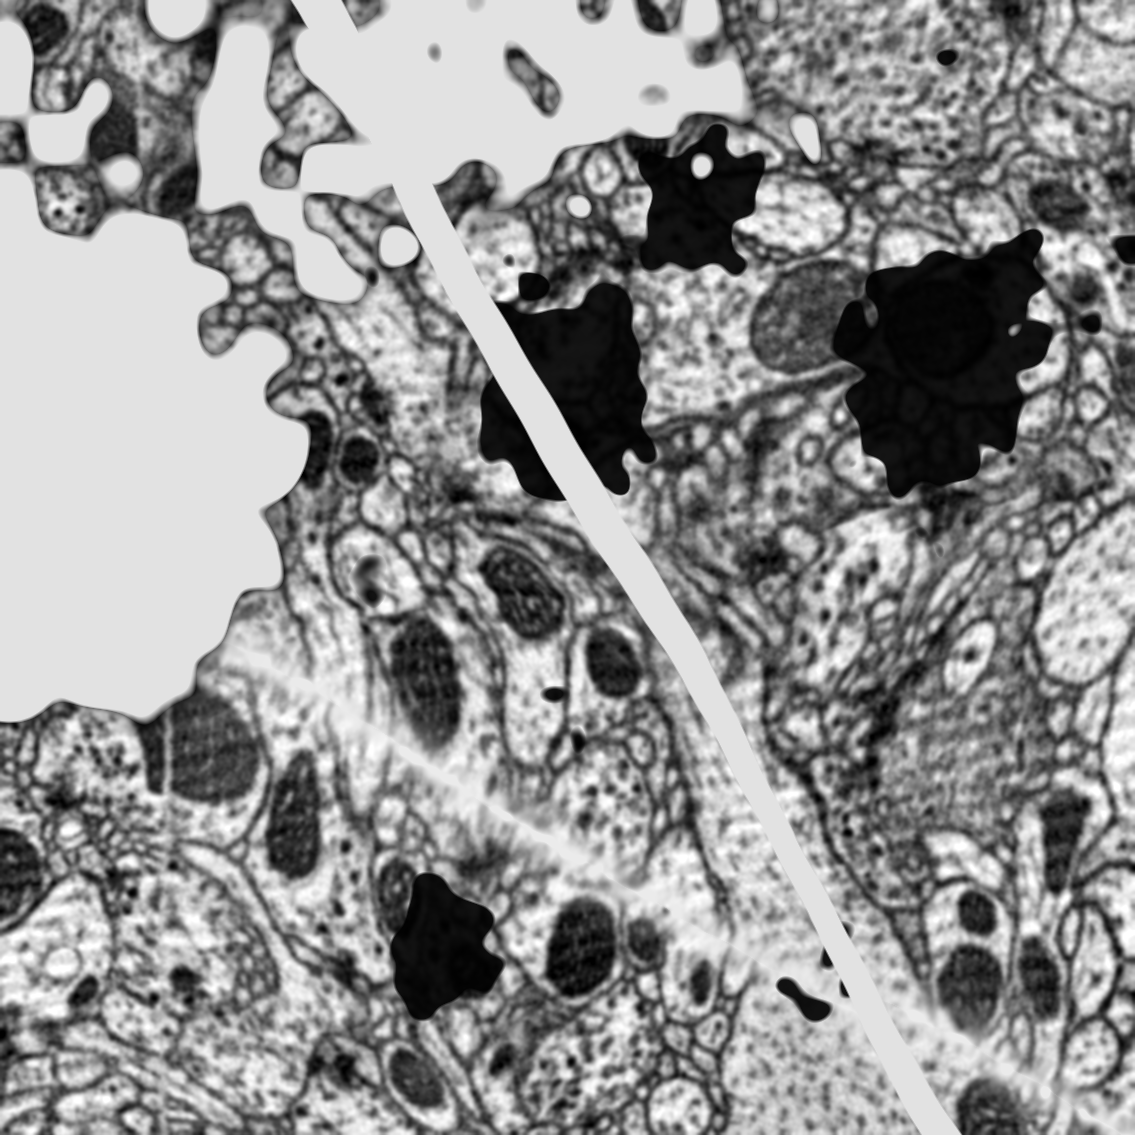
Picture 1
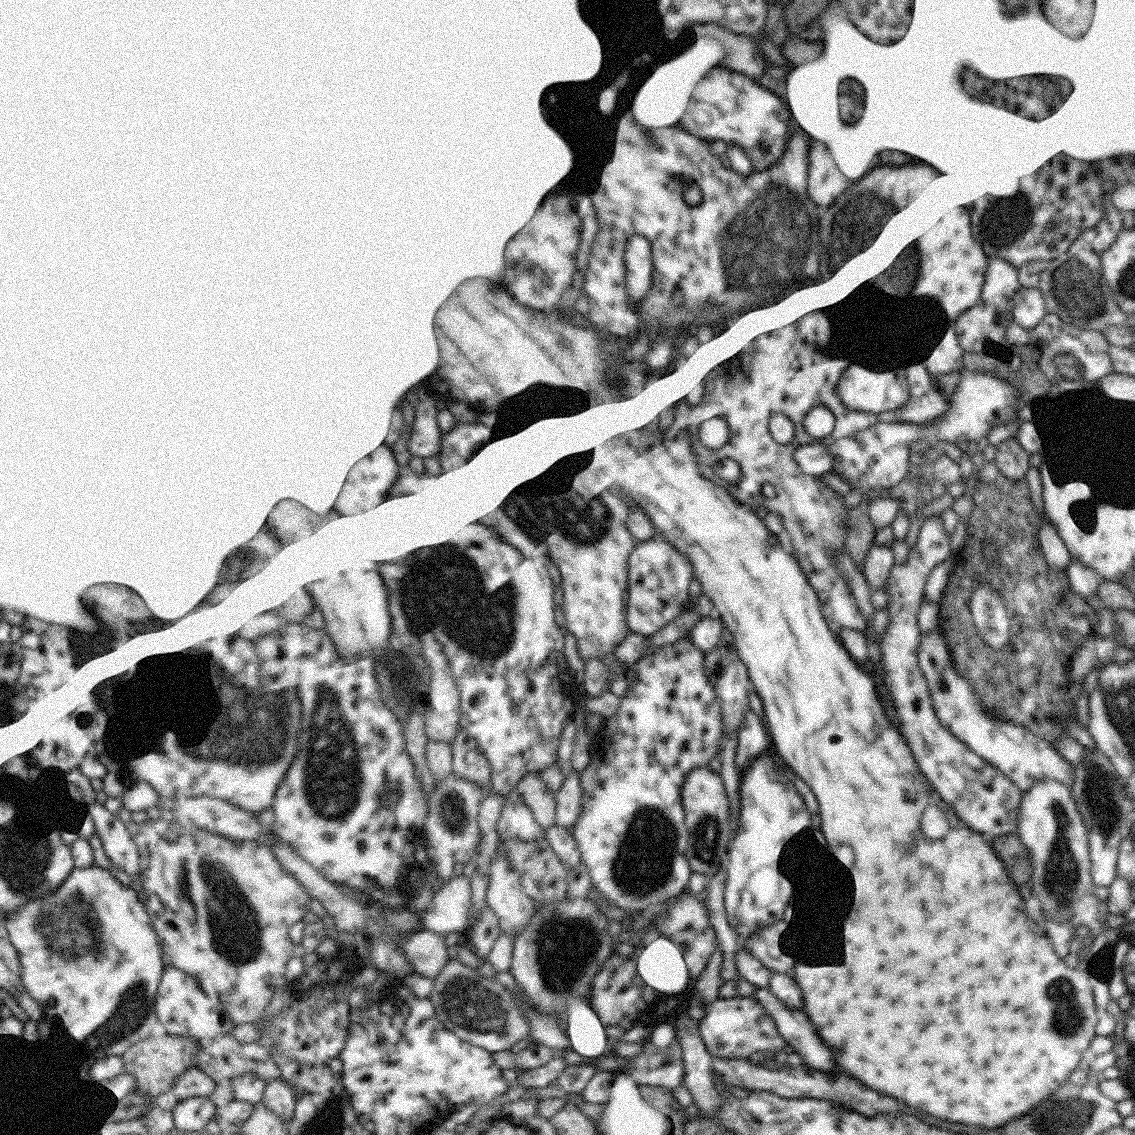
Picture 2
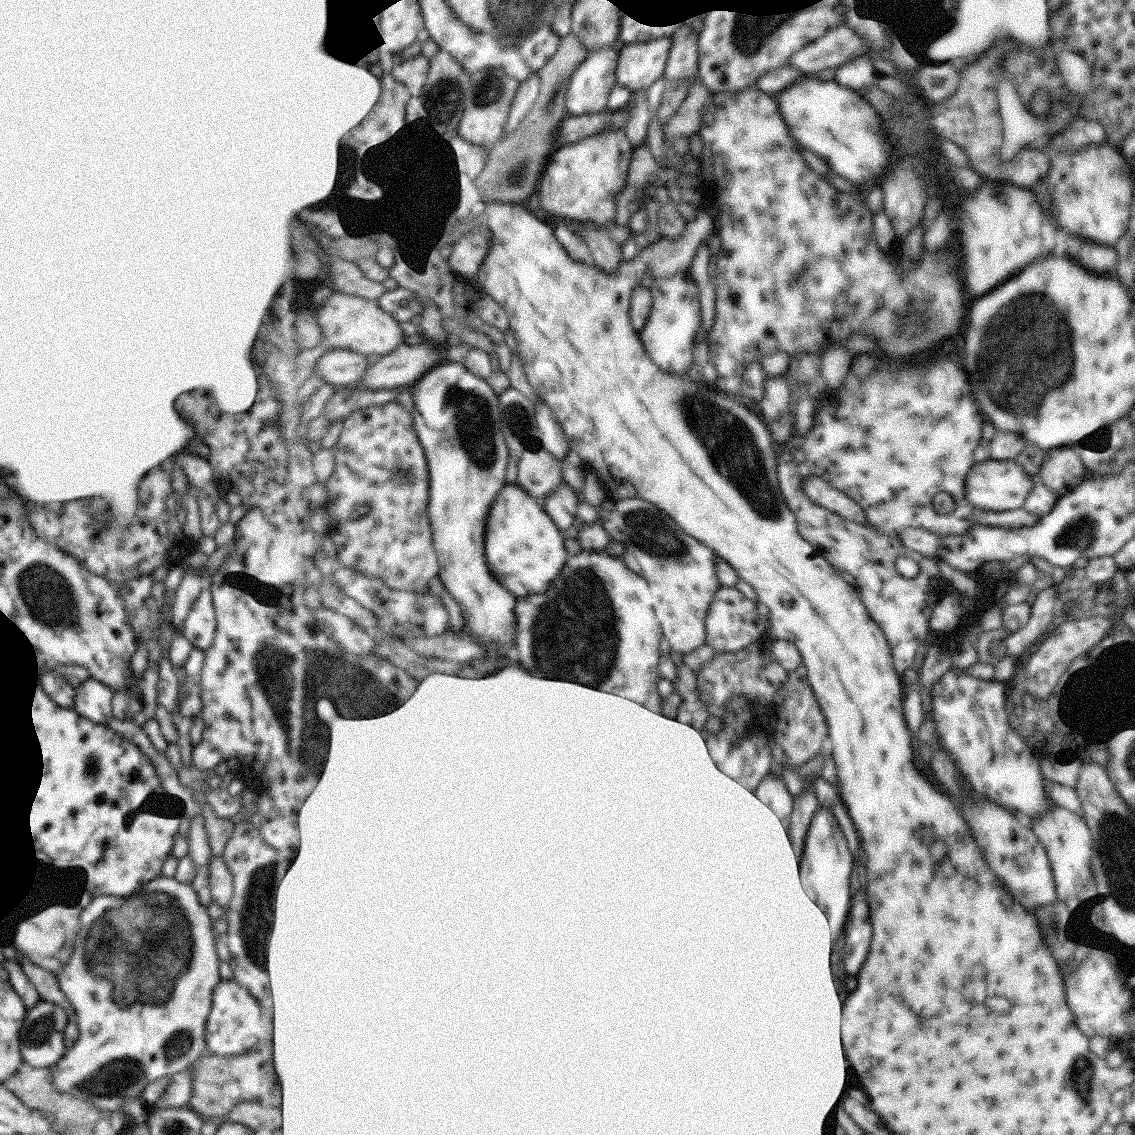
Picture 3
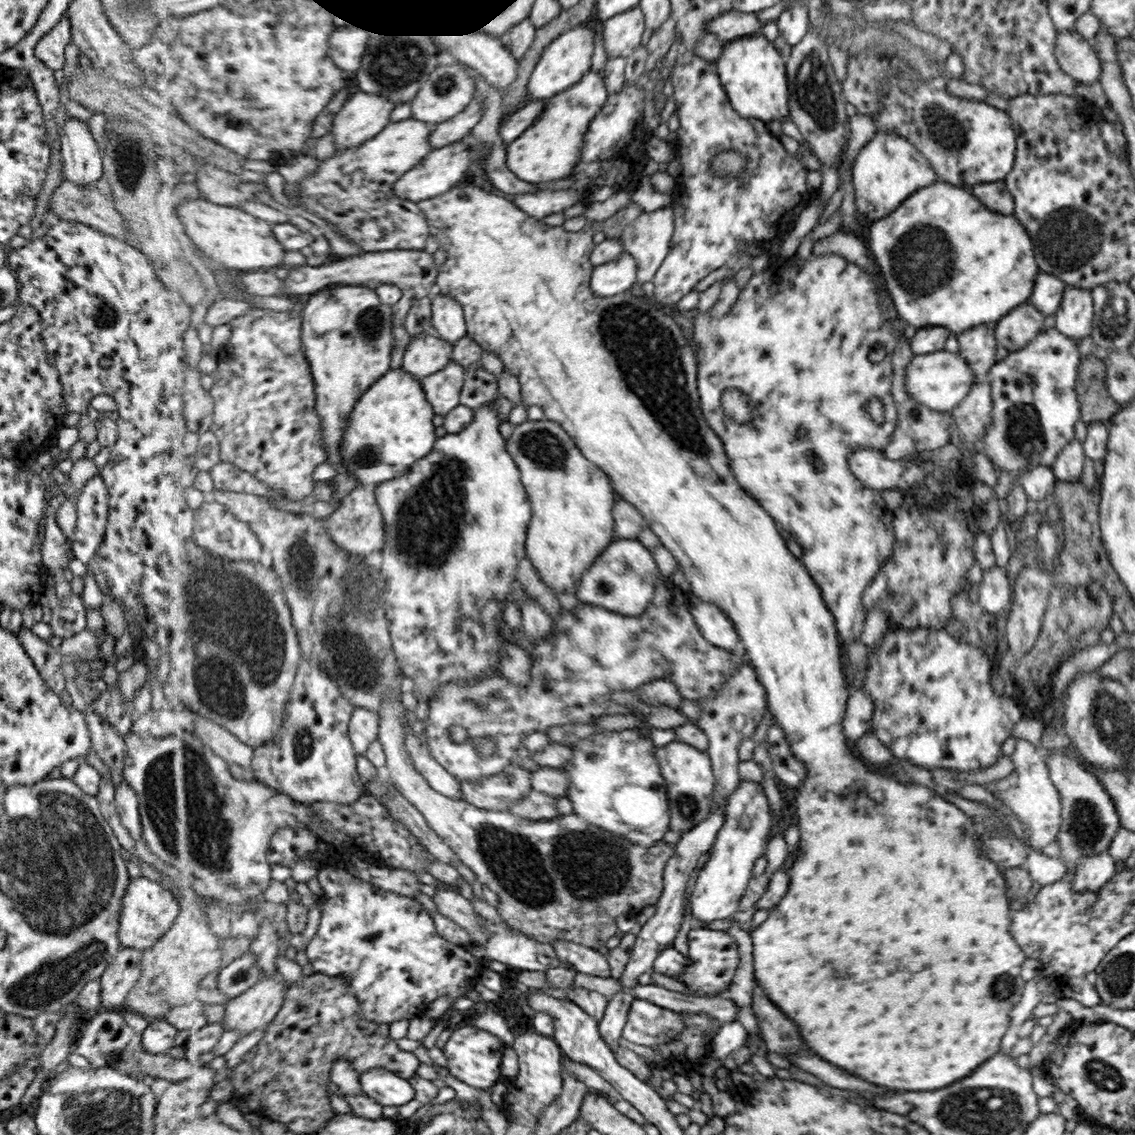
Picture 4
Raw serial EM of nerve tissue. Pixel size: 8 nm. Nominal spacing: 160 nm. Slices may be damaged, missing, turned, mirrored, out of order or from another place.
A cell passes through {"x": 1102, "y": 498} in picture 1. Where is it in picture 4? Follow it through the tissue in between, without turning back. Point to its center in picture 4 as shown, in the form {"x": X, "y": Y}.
{"x": 1125, "y": 375}

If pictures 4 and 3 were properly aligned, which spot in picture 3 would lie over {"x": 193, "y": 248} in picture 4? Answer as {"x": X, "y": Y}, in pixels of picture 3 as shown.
{"x": 308, "y": 339}

